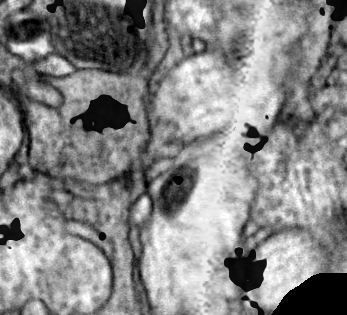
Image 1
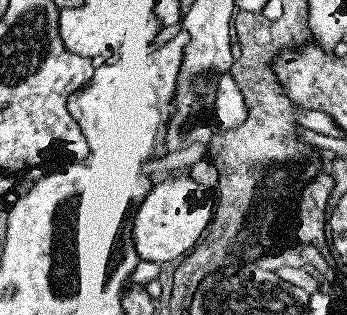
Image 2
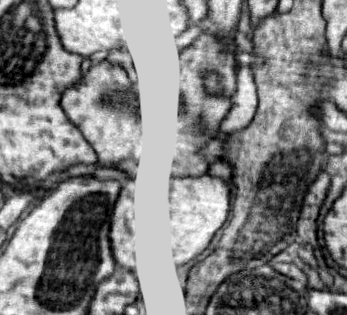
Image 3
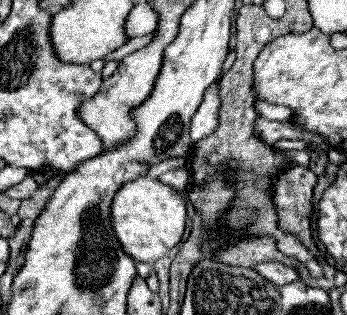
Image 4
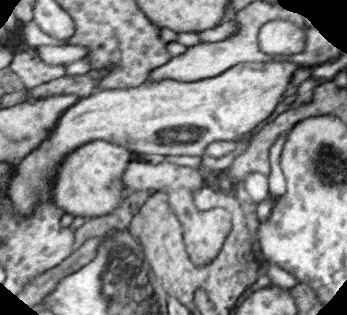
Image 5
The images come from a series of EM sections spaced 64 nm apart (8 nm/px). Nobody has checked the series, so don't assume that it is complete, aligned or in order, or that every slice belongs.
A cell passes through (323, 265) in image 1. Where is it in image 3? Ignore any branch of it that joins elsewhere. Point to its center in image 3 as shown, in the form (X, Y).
(103, 20)

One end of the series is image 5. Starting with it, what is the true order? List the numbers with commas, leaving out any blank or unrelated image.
5, 1, 4, 2, 3

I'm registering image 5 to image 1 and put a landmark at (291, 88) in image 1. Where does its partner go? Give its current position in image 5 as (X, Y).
(50, 110)

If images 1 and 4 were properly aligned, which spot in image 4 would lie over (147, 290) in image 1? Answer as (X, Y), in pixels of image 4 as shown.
(229, 36)

